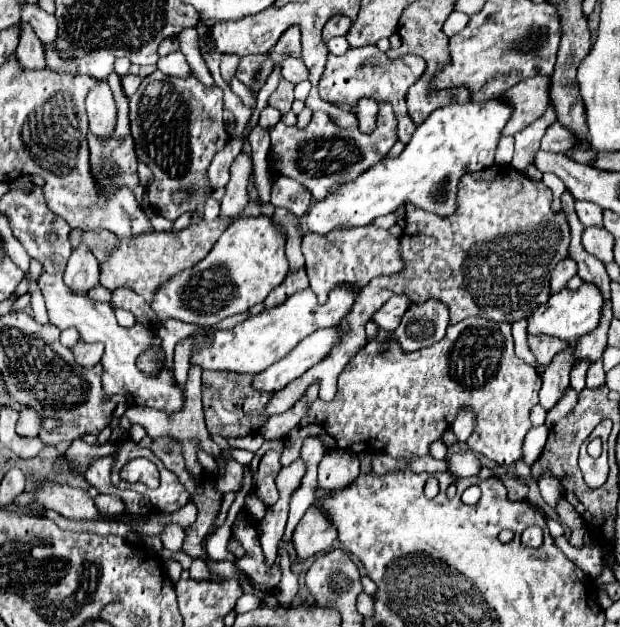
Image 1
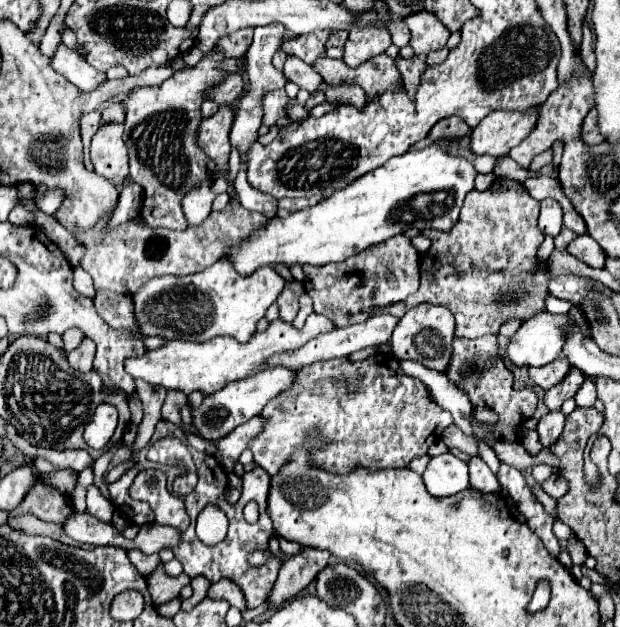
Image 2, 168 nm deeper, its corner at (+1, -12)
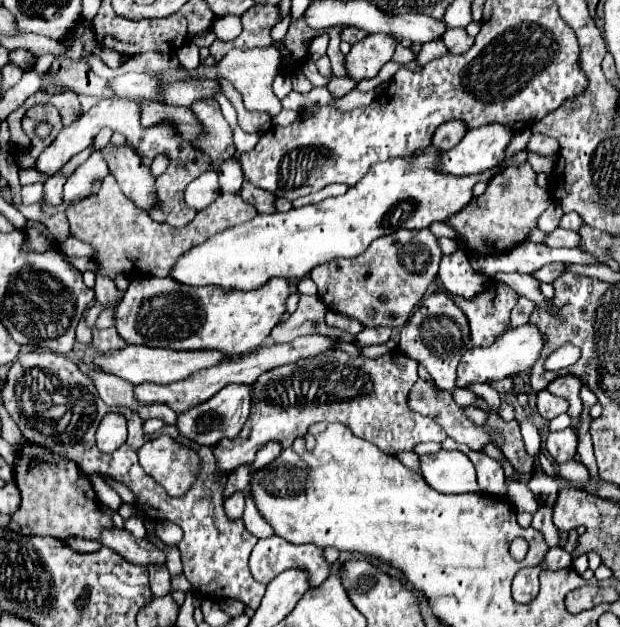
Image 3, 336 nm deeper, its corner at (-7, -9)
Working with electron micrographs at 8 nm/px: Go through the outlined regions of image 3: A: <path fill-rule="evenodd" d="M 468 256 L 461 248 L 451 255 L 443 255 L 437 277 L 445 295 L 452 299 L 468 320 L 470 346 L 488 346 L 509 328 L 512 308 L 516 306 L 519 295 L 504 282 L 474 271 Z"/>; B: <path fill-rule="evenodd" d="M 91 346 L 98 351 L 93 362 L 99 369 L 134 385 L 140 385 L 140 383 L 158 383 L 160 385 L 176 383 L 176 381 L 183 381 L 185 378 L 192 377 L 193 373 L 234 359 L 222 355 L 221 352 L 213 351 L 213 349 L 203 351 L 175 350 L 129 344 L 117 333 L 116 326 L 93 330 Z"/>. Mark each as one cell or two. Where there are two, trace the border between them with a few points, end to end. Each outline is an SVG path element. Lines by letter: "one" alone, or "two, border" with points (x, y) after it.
A: two, border (489, 278), (484, 287), (469, 298), (445, 291)
B: two, border (129, 344), (119, 350), (98, 354)

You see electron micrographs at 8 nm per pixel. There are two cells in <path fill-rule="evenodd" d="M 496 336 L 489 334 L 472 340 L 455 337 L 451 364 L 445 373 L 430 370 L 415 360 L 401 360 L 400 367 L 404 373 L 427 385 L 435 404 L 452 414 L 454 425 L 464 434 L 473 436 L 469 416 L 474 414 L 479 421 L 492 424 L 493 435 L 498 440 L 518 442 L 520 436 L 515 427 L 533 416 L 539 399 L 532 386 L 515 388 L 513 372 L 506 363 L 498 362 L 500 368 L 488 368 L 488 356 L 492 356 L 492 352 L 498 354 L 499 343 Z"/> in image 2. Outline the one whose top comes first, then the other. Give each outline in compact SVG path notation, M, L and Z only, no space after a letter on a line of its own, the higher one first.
M489 334L472 340L455 337L451 364L445 373L452 384L466 391L476 419L492 424L495 438L518 442L520 436L515 427L533 416L539 399L532 386L515 388L513 372L506 363L498 362L500 368L488 368L488 356L492 356L492 352L498 354L496 336Z
M401 360L400 367L404 373L418 378L427 385L429 393L435 399L435 404L452 414L454 425L458 426L464 434L473 436L472 425L469 421L470 414L473 414L473 407L465 390L452 384L446 373L430 370L415 360Z

